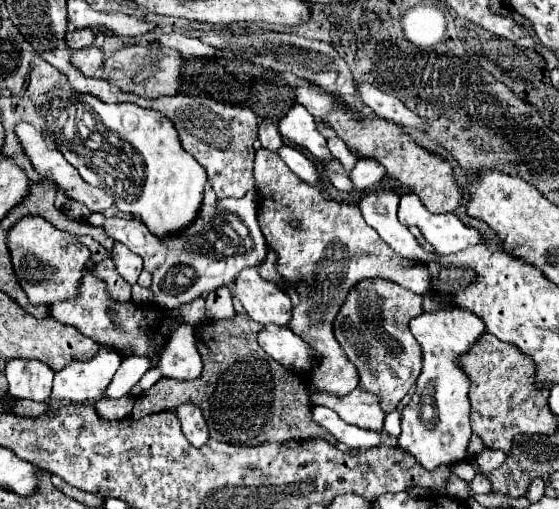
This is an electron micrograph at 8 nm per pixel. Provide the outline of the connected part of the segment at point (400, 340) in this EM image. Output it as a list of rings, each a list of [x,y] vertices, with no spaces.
[[[371,277],[359,281],[349,291],[349,297],[337,313],[337,321],[333,323],[339,345],[359,371],[359,385],[379,395],[385,413],[393,411],[407,395],[423,367],[421,345],[409,331],[409,321],[423,313],[421,299],[421,295],[401,289],[393,281],[389,283],[381,277]]]

